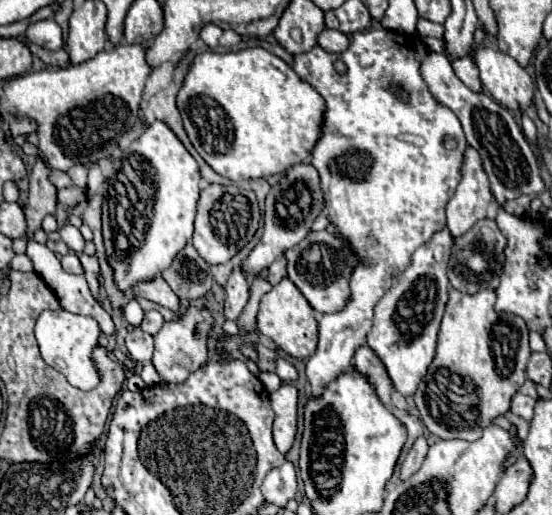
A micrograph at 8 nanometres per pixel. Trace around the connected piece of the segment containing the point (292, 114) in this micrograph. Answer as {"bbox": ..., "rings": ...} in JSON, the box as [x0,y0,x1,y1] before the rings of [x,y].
{"bbox":[177,48,325,180],"rings":[[[245,48],[245,50],[239,50],[239,52],[227,52],[227,54],[219,54],[219,52],[203,52],[203,54],[197,54],[193,58],[193,62],[189,64],[189,70],[185,74],[185,80],[183,80],[181,90],[177,92],[177,108],[181,110],[183,126],[185,126],[185,132],[187,132],[189,140],[191,140],[193,148],[199,152],[199,156],[209,166],[213,166],[213,170],[217,174],[221,174],[223,178],[229,178],[229,180],[253,180],[253,178],[265,178],[265,176],[281,174],[287,168],[291,168],[293,164],[299,164],[299,162],[305,162],[307,160],[307,156],[313,150],[317,138],[321,136],[321,116],[323,116],[325,102],[323,102],[323,98],[307,82],[299,80],[297,74],[293,72],[293,68],[287,66],[281,58],[277,58],[275,54],[267,52],[265,48]]]}

